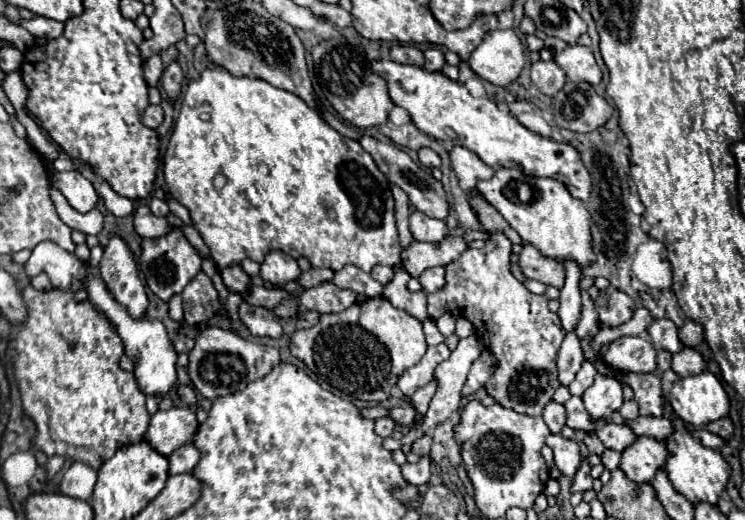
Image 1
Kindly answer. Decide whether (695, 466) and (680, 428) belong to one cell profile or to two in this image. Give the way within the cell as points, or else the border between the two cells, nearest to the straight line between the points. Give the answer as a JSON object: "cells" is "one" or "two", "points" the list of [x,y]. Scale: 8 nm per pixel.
{"cells":"one","points":[[694,467],[684,453]]}

